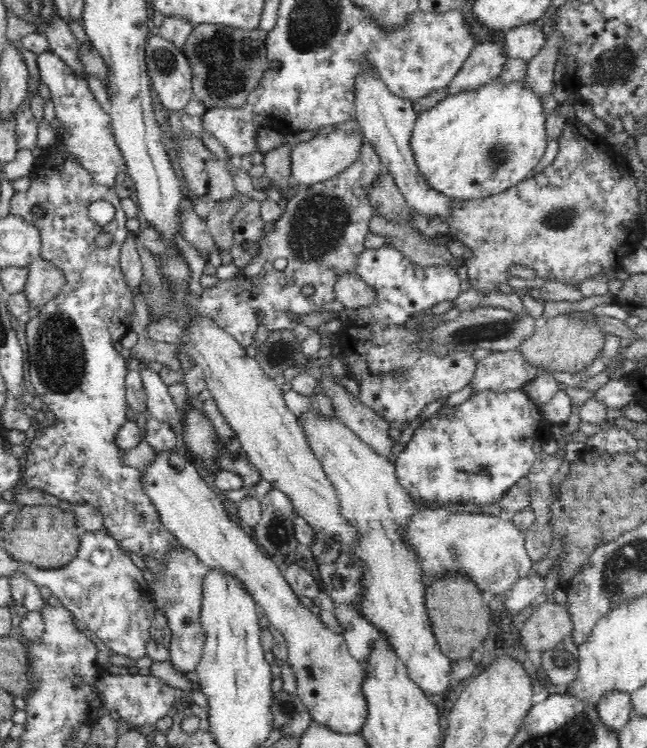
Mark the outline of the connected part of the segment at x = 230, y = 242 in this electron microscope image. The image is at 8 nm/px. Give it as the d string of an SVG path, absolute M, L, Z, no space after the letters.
M238 194L233 201L216 202L211 205L208 218L205 218L210 236L213 240L213 248L216 250L232 250L234 248L232 217L236 211L252 197Z

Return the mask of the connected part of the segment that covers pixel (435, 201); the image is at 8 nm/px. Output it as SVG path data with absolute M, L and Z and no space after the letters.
M364 61L359 67L354 79L355 110L358 124L374 150L379 154L381 165L393 176L400 192L404 195L407 204L414 210L425 215L440 215L446 220L449 215L449 200L444 193L430 186L426 177L422 175L420 165L416 161L412 149L412 134L419 112L415 110L412 101L398 96L386 85L376 65Z

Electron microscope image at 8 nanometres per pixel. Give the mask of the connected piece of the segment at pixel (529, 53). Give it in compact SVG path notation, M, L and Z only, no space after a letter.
M529 22L515 26L502 35L508 58L531 59L547 41L546 22Z

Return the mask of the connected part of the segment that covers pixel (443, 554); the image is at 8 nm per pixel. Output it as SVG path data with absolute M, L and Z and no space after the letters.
M443 506L422 507L406 526L406 537L418 551L428 586L446 574L460 573L478 583L482 592L507 595L520 578L531 573L534 564L526 550L526 531L518 530L512 519L502 520L499 514L452 512Z

